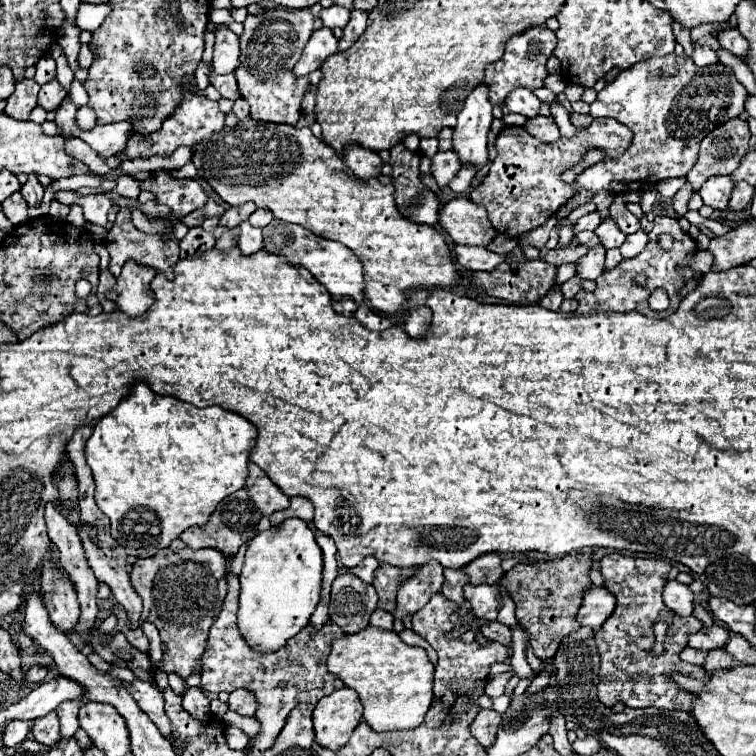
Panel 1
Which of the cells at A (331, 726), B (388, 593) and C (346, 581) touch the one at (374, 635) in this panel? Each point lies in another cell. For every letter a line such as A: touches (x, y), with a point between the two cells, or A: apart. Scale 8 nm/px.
A: touches (357, 697)
B: apart
C: touches (358, 631)

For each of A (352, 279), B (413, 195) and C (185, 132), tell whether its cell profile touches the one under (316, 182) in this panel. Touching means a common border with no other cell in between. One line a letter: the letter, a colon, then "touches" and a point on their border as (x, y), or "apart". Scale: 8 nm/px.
A: touches (333, 241)
B: touches (404, 216)
C: touches (209, 135)

